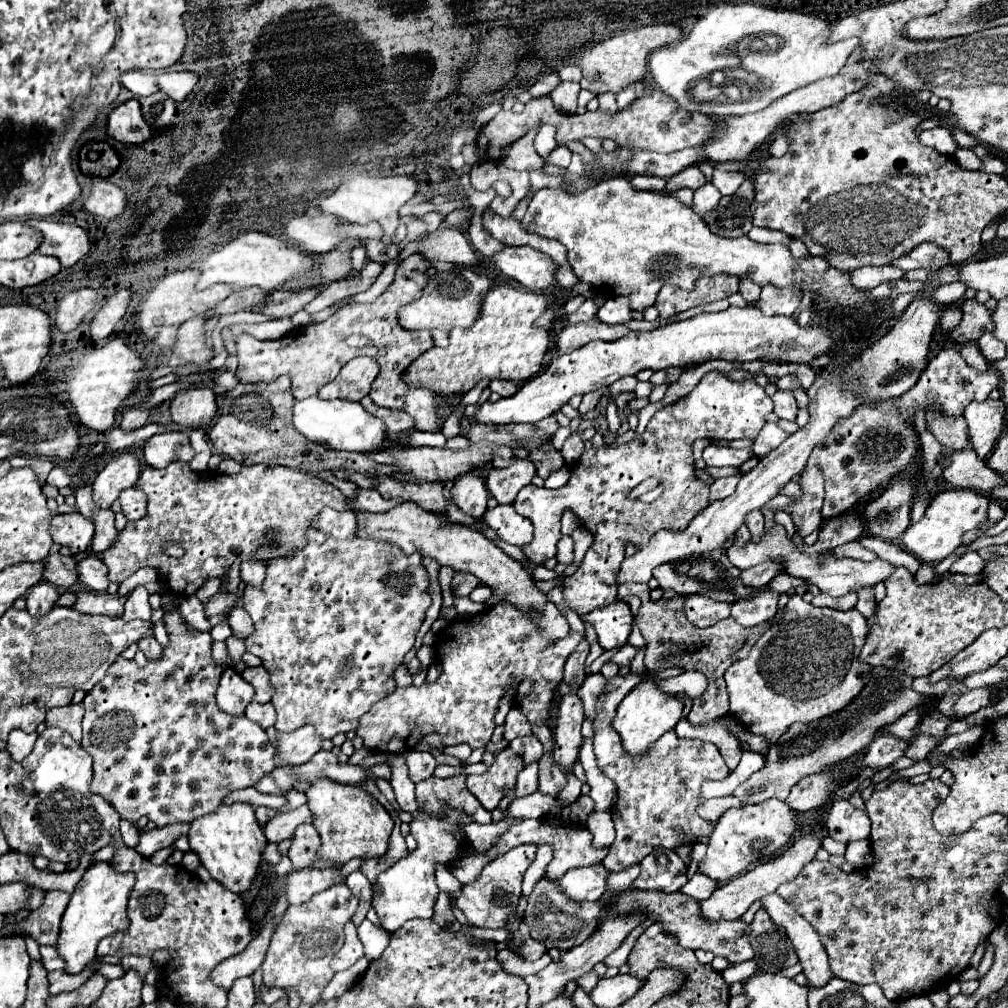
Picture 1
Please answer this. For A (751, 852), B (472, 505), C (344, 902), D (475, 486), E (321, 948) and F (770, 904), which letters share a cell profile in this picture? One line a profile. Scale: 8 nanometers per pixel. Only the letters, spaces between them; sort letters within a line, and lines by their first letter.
A
B D
C E
F

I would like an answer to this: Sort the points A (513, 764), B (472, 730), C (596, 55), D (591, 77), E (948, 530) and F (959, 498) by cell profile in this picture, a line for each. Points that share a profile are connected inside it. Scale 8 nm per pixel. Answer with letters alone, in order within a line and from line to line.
A
B
C D
E F

